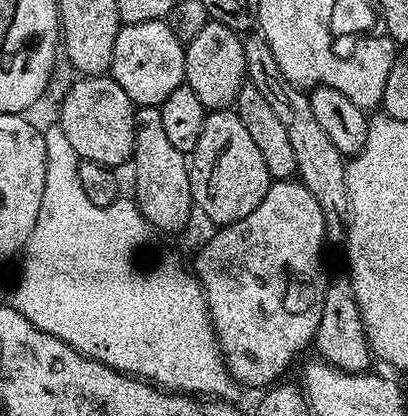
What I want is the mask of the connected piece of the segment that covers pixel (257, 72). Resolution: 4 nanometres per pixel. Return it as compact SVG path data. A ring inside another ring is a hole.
M249 34L244 37L245 42L245 70L248 83L254 84L267 98L271 110L275 110L279 122L287 129L287 135L291 141L291 147L297 163L297 176L301 184L315 194L315 202L319 202L319 210L323 210L323 222L325 223L325 238L330 245L340 245L346 239L349 226L349 199L347 198L347 178L345 177L346 157L327 138L323 126L315 118L311 111L309 92L286 78L283 70L279 70L279 62L275 62L275 54L271 54L271 46L267 46L260 34Z

